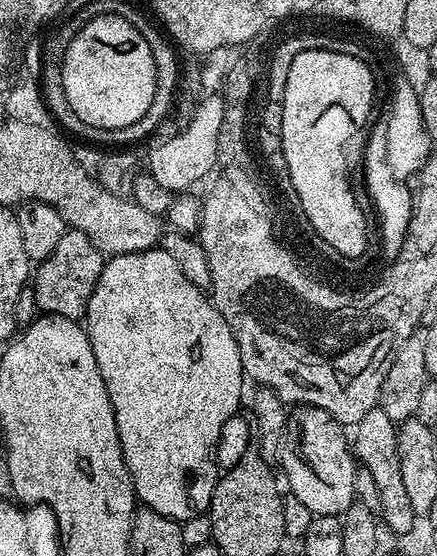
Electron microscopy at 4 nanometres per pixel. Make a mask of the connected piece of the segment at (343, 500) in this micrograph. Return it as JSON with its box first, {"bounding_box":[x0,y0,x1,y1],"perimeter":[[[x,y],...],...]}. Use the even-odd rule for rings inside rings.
{"bounding_box":[281,405,357,516],"perimeter":[[[299,405],[290,412],[281,468],[287,474],[290,494],[295,495],[297,501],[311,511],[312,516],[342,516],[356,502],[357,460],[348,432],[346,435],[343,431],[346,431],[344,424],[325,413],[325,409]]]}

